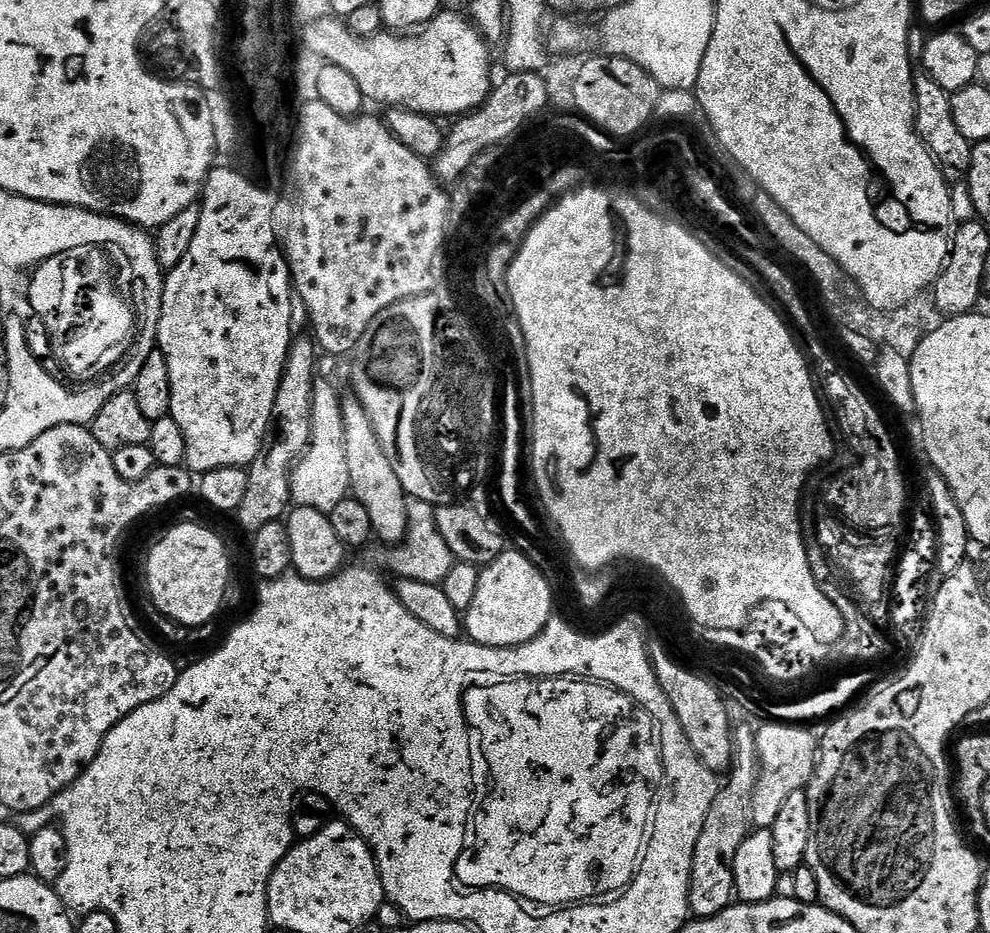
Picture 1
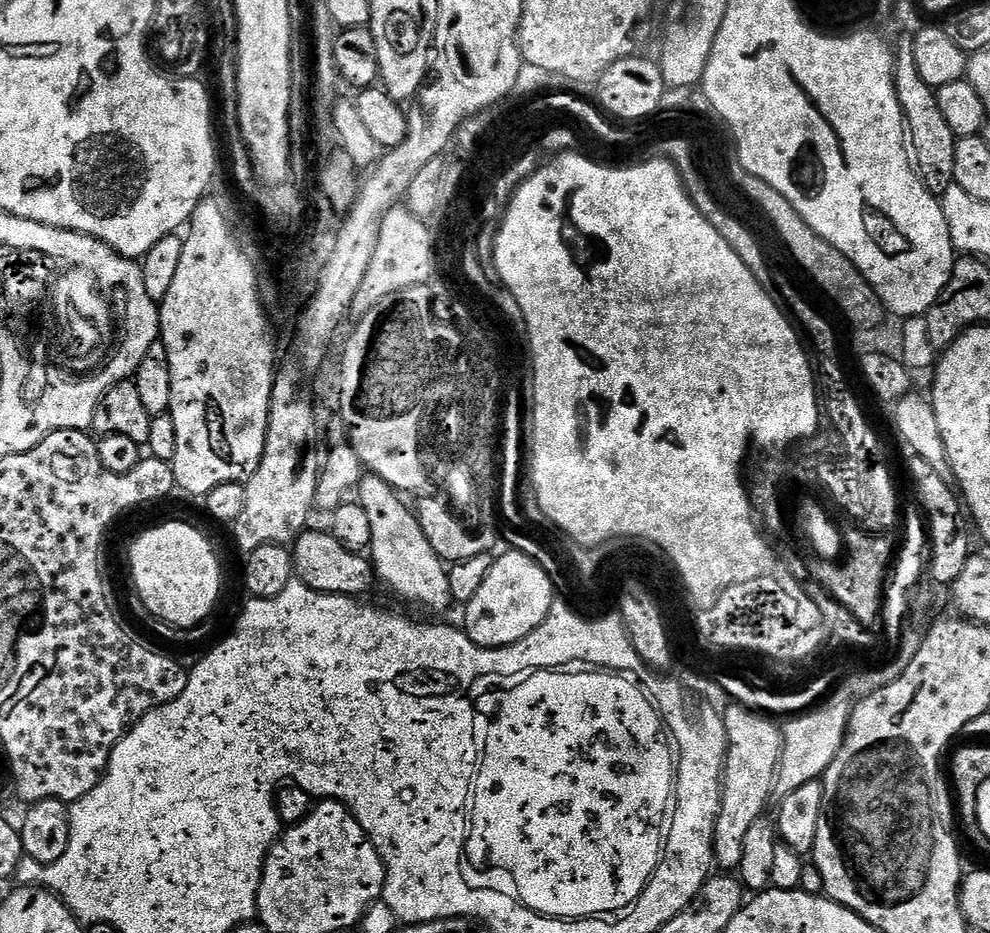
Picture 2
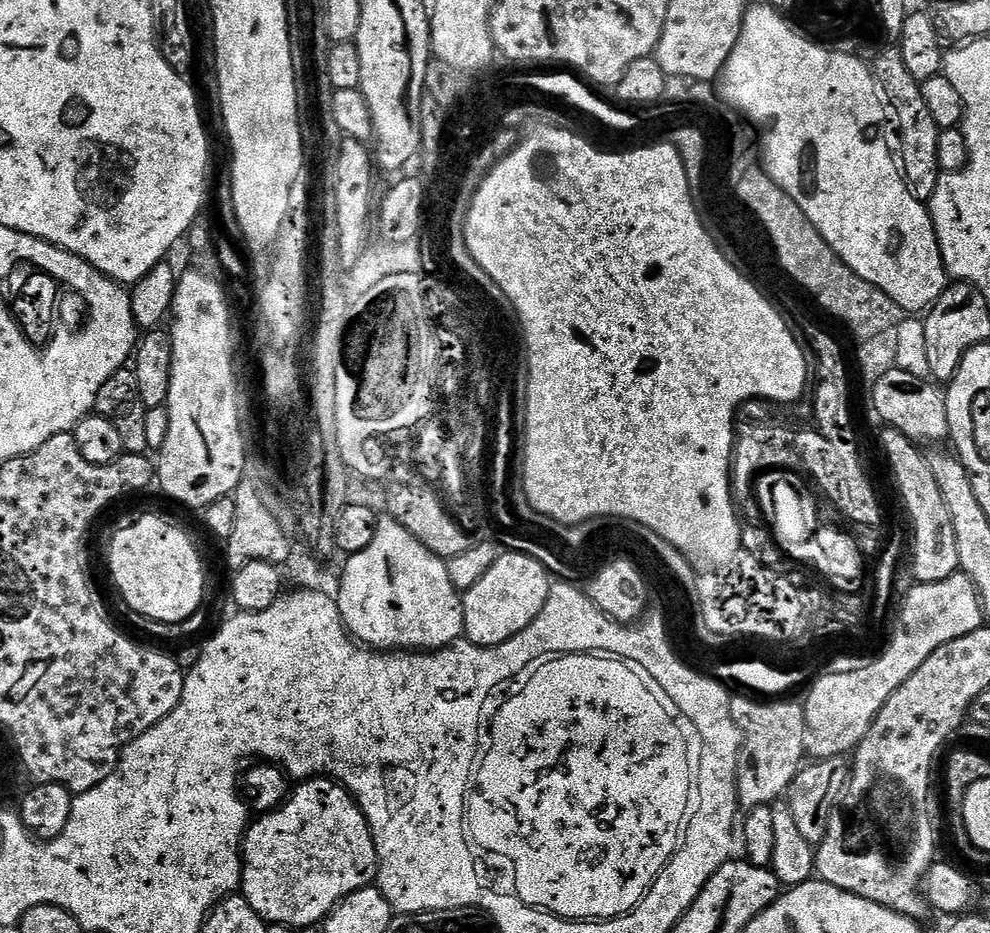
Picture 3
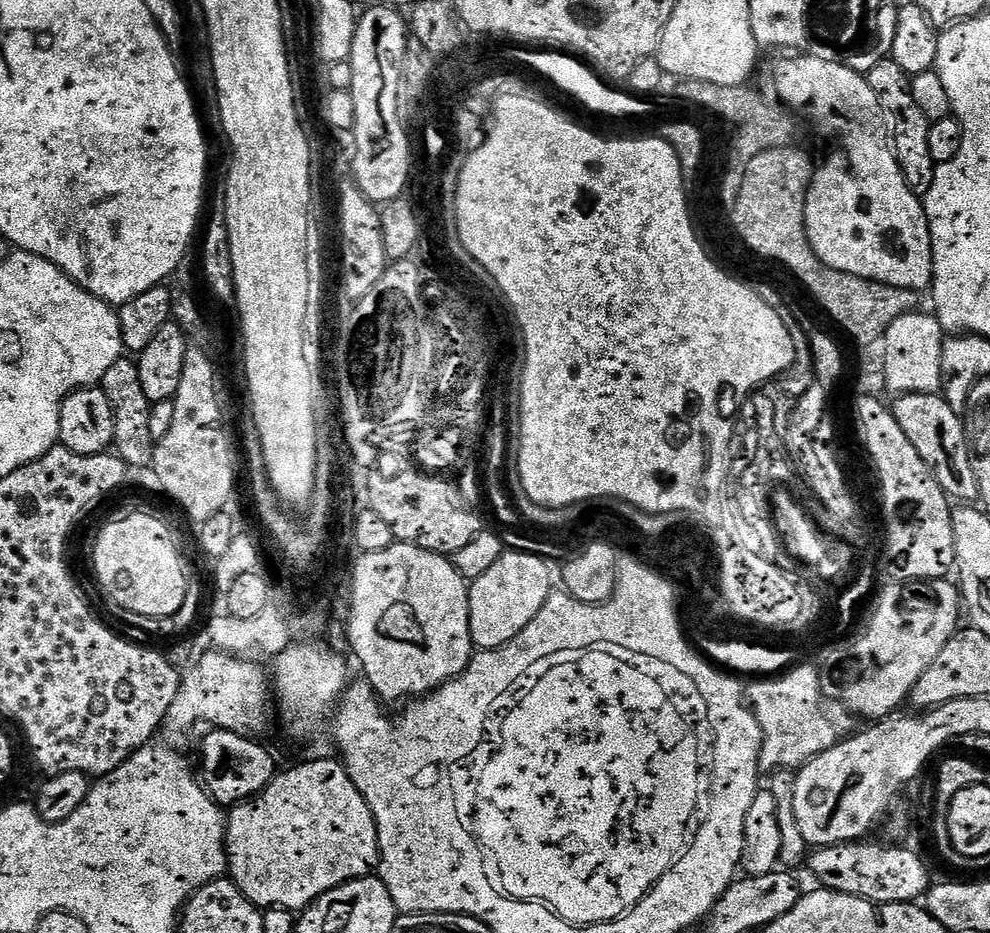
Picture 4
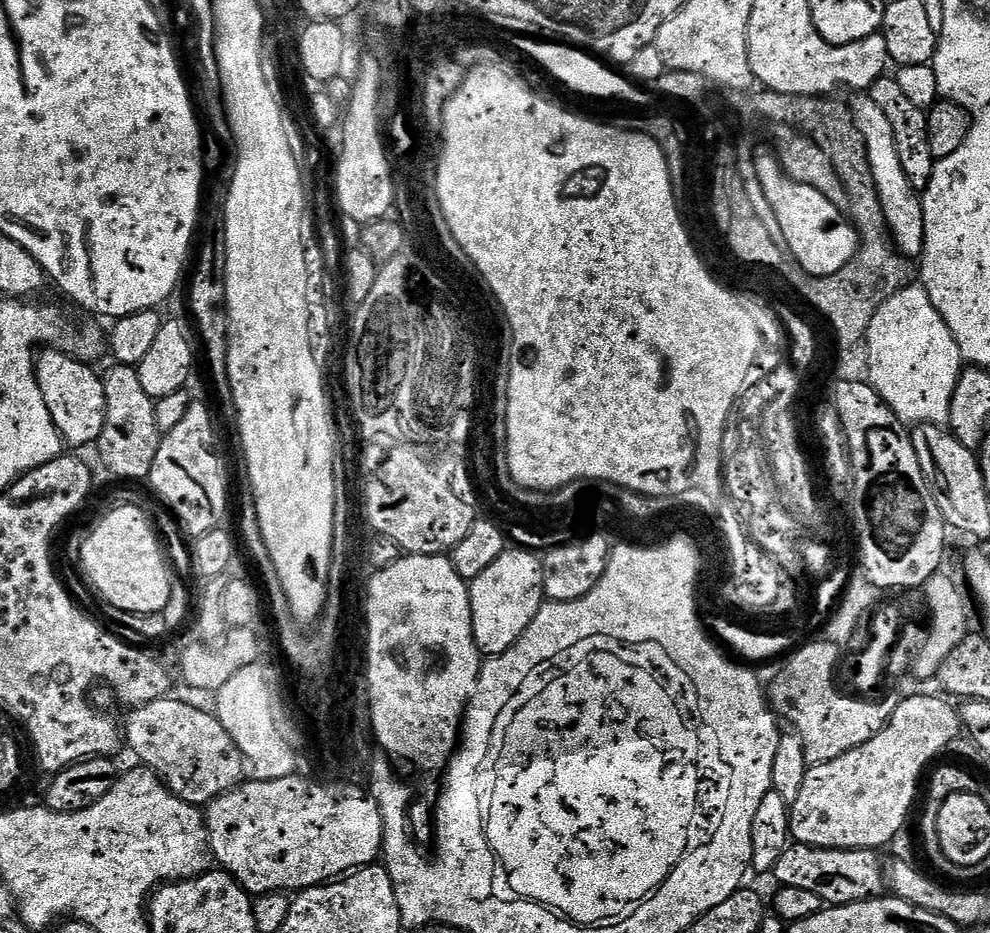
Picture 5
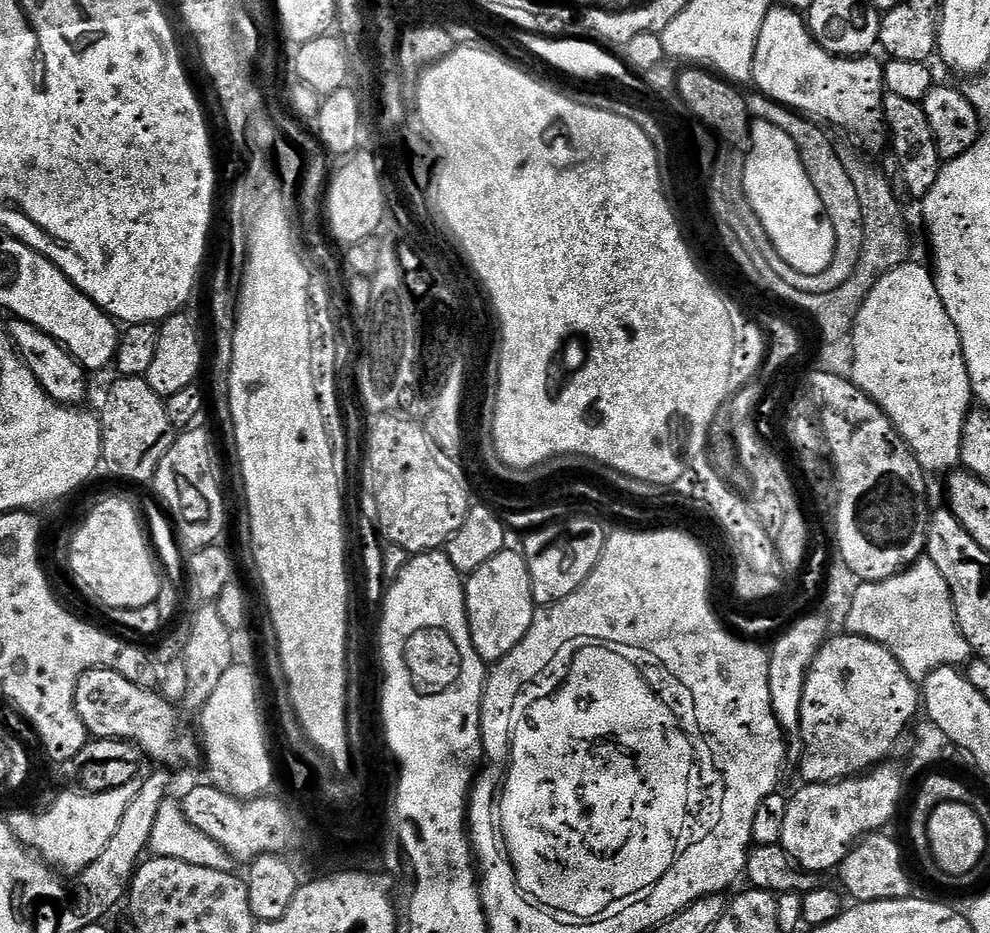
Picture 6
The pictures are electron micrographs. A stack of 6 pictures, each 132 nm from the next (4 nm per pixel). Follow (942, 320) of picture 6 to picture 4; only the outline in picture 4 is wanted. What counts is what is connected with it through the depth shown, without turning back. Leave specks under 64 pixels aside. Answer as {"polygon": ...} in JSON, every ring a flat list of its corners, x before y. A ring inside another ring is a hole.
{"polygon":[[917,310,898,318,884,337,886,342,886,389,892,394,930,394,941,391,942,346,946,333,935,315]]}

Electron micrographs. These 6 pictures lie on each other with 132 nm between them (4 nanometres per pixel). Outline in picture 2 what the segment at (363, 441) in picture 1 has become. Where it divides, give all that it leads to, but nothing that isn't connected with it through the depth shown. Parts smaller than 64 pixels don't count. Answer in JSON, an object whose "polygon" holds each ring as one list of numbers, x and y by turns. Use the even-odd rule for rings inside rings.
{"polygon":[[364,474,358,485,358,503,370,518,370,561,375,569,375,579,385,584,396,596,421,604,432,612,440,612,447,604,453,603,445,561,430,546,415,511,402,505,398,492,385,480,371,474]]}

